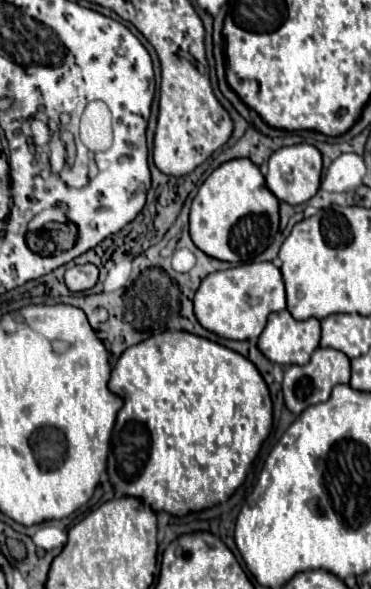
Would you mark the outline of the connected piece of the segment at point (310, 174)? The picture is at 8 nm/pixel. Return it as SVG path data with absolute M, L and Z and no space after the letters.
M298 143L292 147L282 147L270 157L266 185L280 201L286 201L290 205L300 205L316 195L320 187L320 177L322 177L322 153L314 145Z

